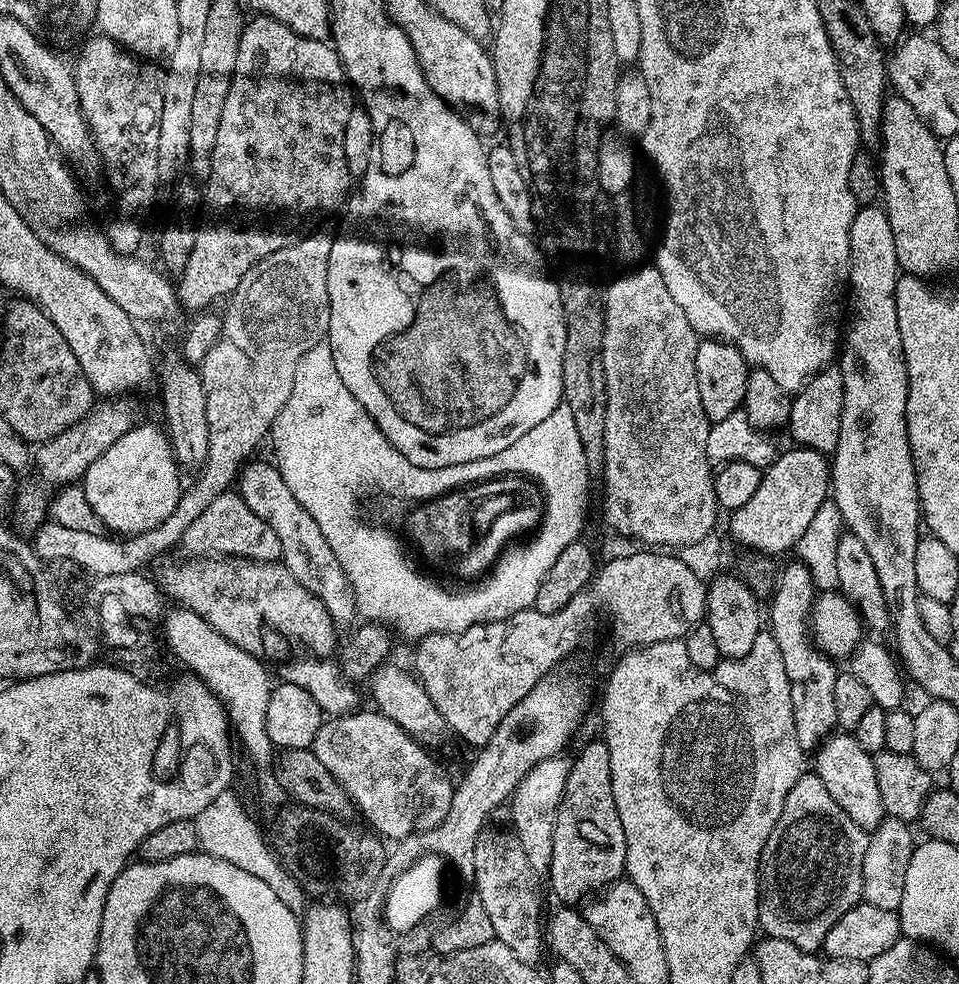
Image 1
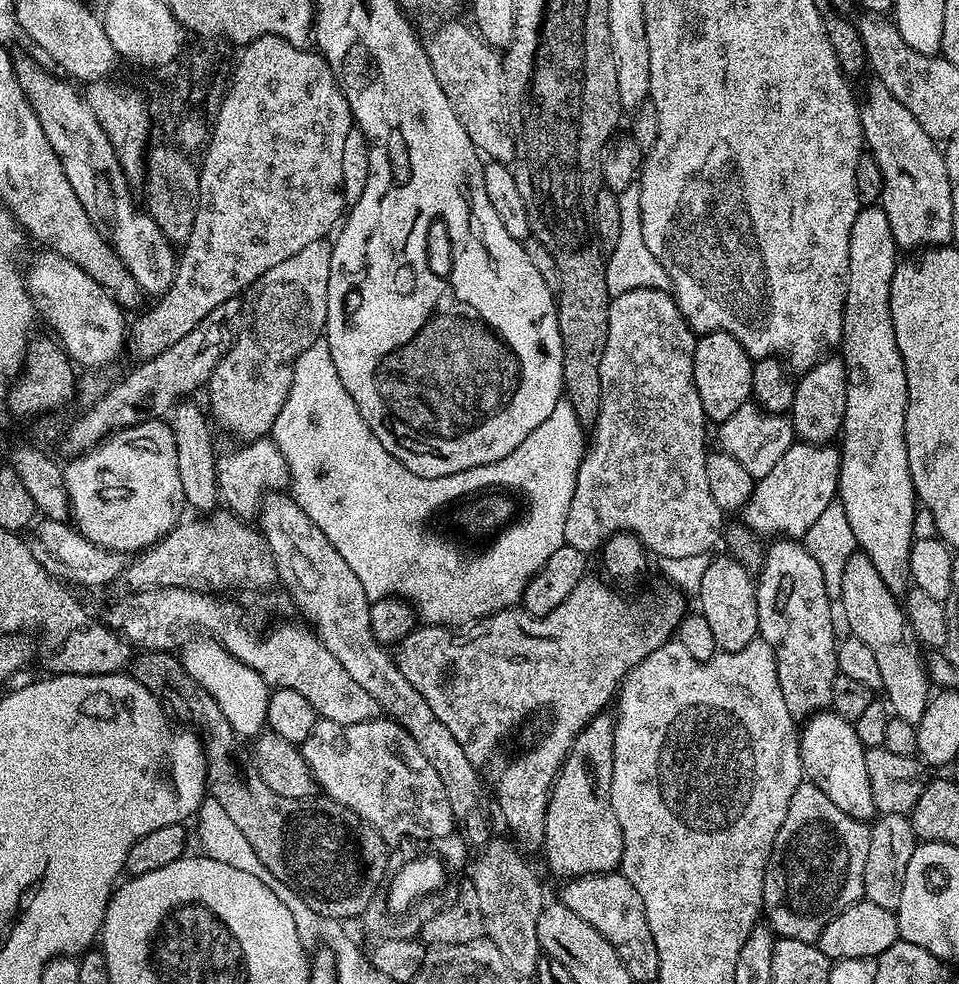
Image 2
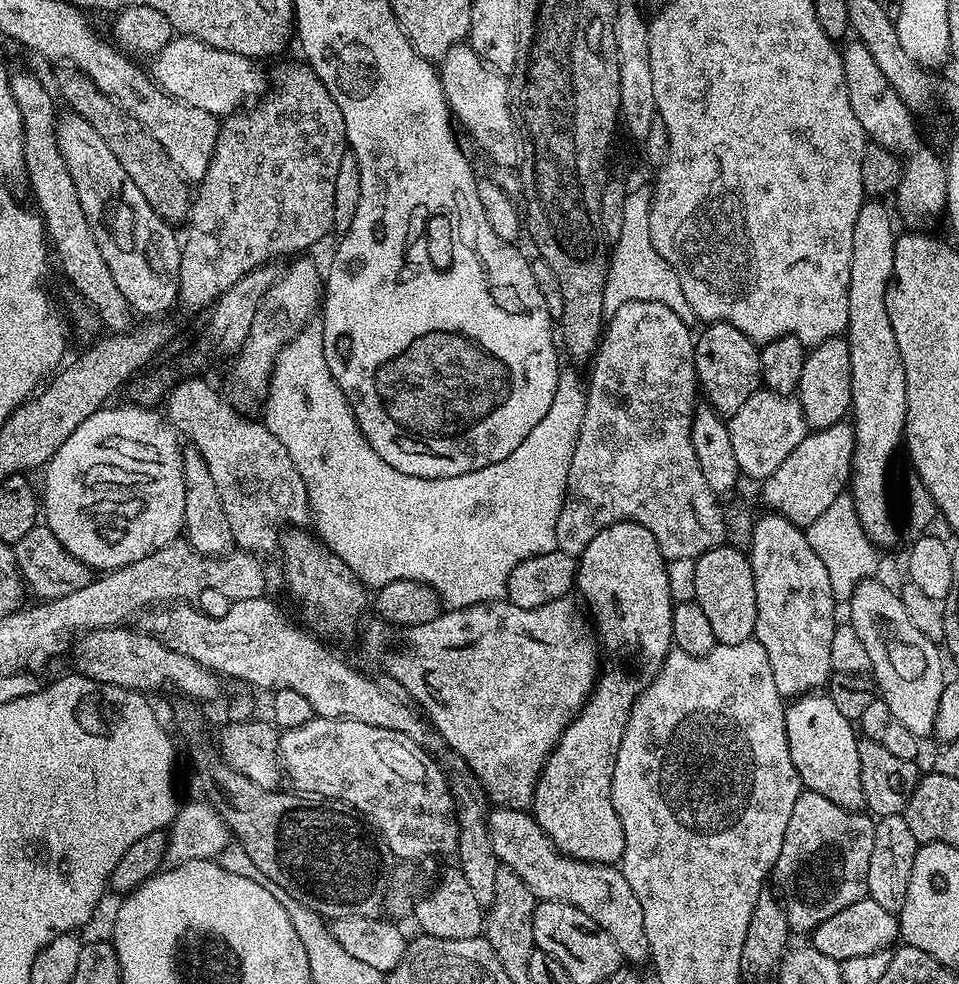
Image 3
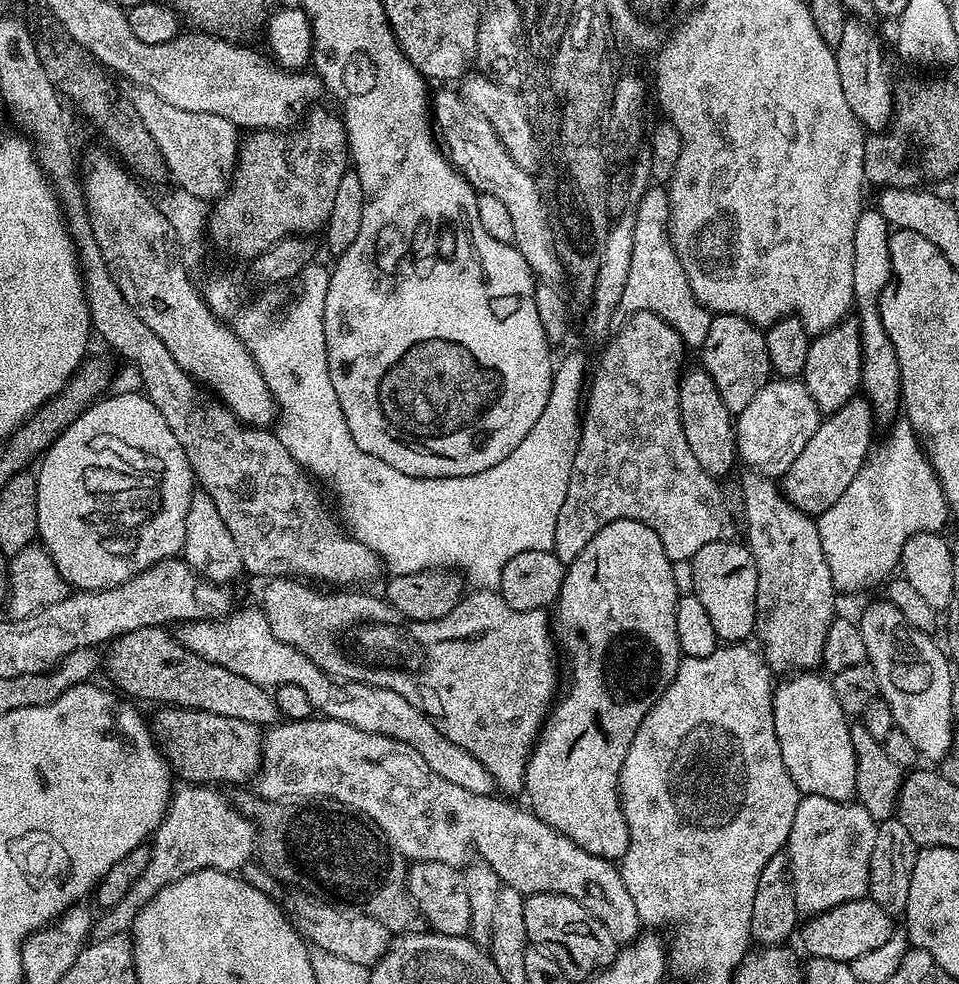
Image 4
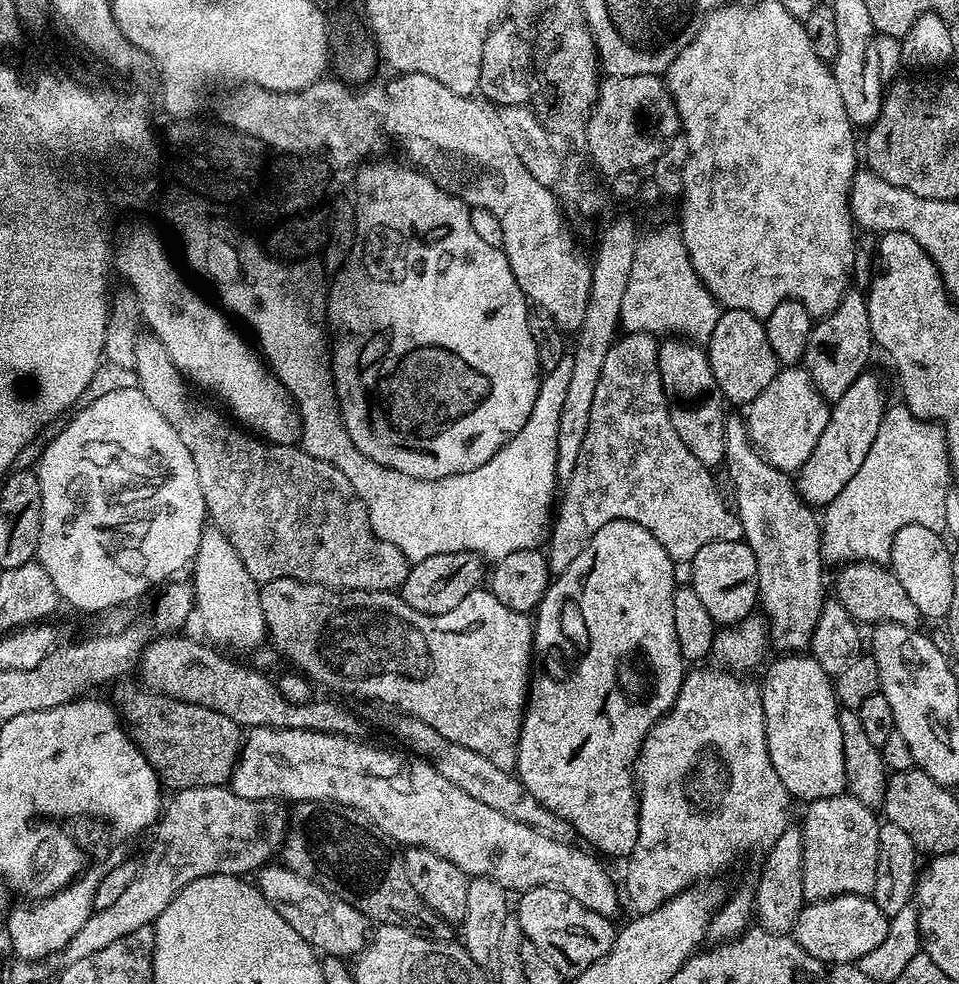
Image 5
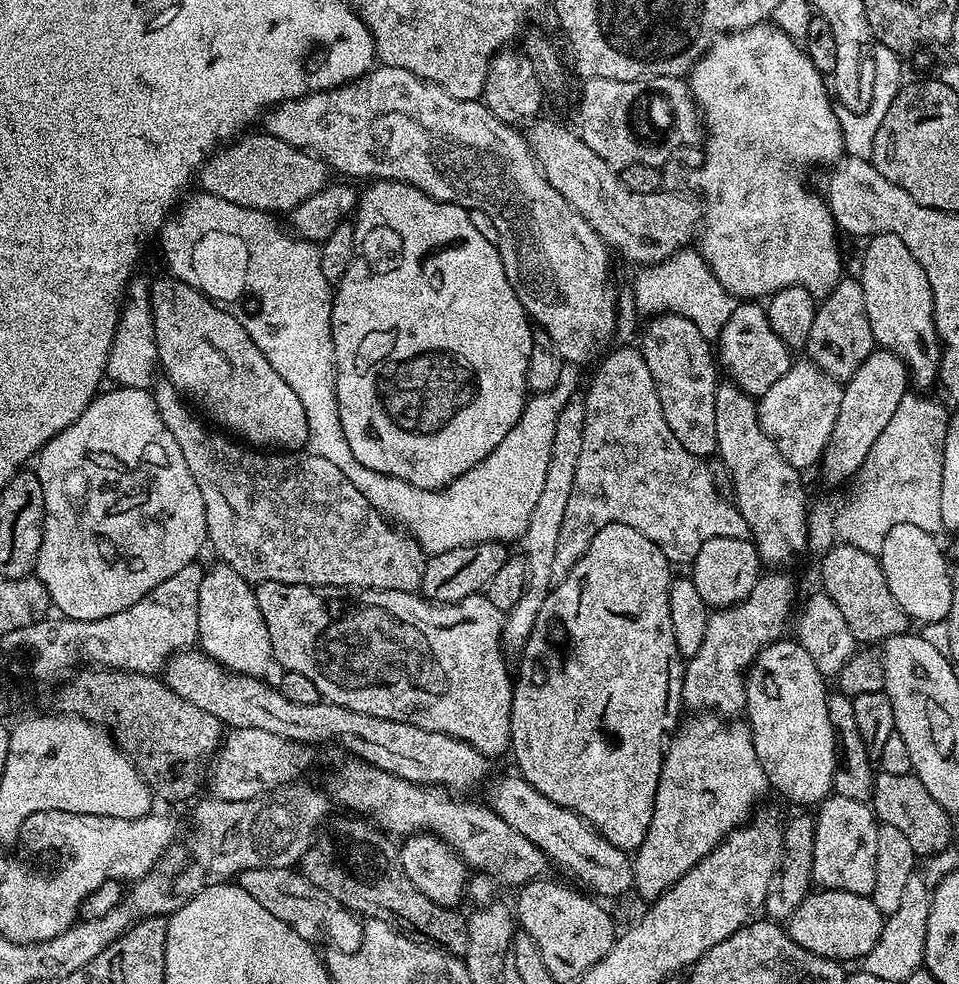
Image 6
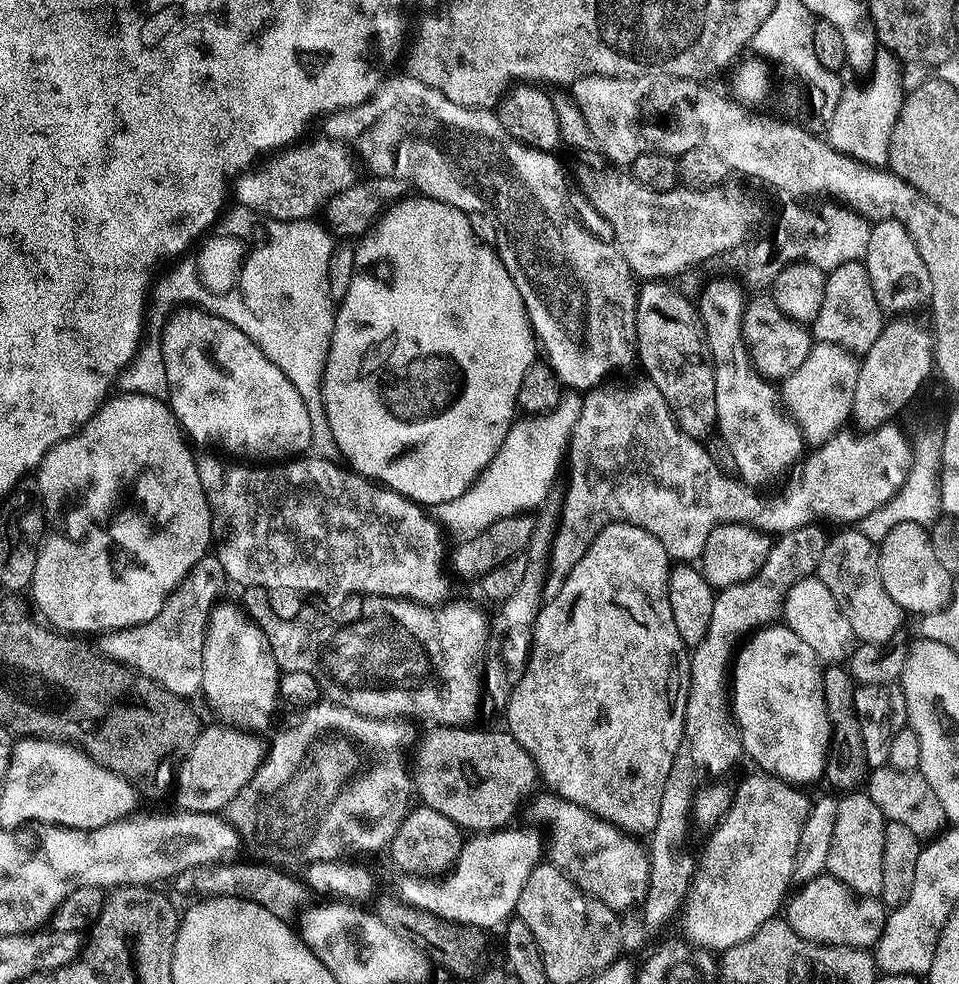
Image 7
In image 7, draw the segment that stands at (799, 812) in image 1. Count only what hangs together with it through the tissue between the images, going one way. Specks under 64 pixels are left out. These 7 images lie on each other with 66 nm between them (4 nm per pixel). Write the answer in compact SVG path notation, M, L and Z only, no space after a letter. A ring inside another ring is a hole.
M857 790L841 795L836 801L834 832L826 854L827 875L842 882L859 896L879 897L882 890L882 842L885 823L882 810L874 806L867 791Z

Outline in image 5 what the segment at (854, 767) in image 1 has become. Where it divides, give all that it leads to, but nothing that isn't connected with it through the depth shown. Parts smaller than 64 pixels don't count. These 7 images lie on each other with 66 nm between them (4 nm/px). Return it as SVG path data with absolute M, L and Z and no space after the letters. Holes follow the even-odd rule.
M784 654L768 668L764 684L759 685L762 710L766 722L766 746L770 750L770 762L782 778L782 786L792 795L793 801L811 802L839 796L848 787L846 762L842 752L842 726L833 677L822 670L820 663L810 654Z

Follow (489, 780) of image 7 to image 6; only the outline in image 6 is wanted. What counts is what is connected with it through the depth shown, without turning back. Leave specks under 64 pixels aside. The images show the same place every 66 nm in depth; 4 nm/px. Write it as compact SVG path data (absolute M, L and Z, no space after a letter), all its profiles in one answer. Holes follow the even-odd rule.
M185 650L175 652L162 669L164 683L178 694L178 698L186 698L186 702L194 702L194 706L207 710L214 714L221 725L233 728L253 728L254 730L266 730L266 734L278 734L278 738L286 738L298 744L313 746L312 744L338 744L345 748L355 759L362 760L366 764L381 768L384 772L394 774L403 780L409 780L412 784L427 784L439 786L453 794L472 794L476 788L476 780L484 775L487 777L489 757L484 756L474 746L462 742L453 736L447 736L441 732L422 730L413 724L406 722L394 722L374 718L370 714L355 712L349 708L343 708L337 704L321 702L314 706L298 706L298 702L290 702L280 692L279 687L267 684L267 679L257 676L244 676L240 672L229 672L223 668L214 658L210 658L202 650Z

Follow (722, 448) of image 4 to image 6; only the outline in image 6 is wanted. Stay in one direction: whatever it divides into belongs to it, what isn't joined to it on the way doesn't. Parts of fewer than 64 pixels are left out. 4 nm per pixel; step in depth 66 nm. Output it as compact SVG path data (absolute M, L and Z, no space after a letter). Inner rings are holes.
M673 312L657 314L647 321L644 328L644 344L642 351L646 358L646 366L650 366L650 378L654 378L654 386L658 390L658 398L662 402L662 414L666 418L666 426L674 430L674 438L690 450L690 454L701 458L715 453L718 448L718 418L716 417L716 385L718 383L718 360L714 355L713 345L690 322L690 318L682 318Z

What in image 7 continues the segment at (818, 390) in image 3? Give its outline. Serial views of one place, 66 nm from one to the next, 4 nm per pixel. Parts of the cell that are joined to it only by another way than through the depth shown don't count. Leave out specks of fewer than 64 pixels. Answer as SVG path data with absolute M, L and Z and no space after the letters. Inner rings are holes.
M861 261L846 262L824 278L824 297L818 309L818 318L810 326L813 341L817 344L836 344L853 354L863 354L878 342L885 321L880 321L876 309L877 297L872 295L870 278Z

